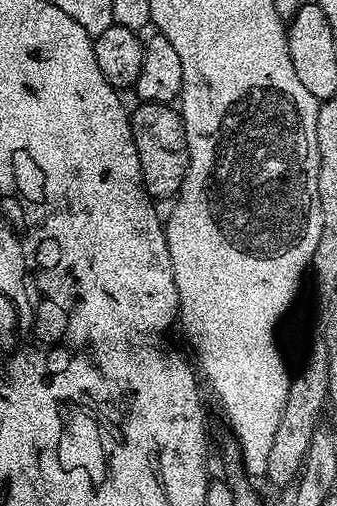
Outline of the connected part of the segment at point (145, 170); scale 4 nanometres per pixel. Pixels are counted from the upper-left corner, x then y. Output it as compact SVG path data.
M139 102L136 107L136 110L130 111L129 117L133 140L137 144L137 156L141 160L143 187L152 199L174 199L189 168L189 148L182 113L162 102Z

